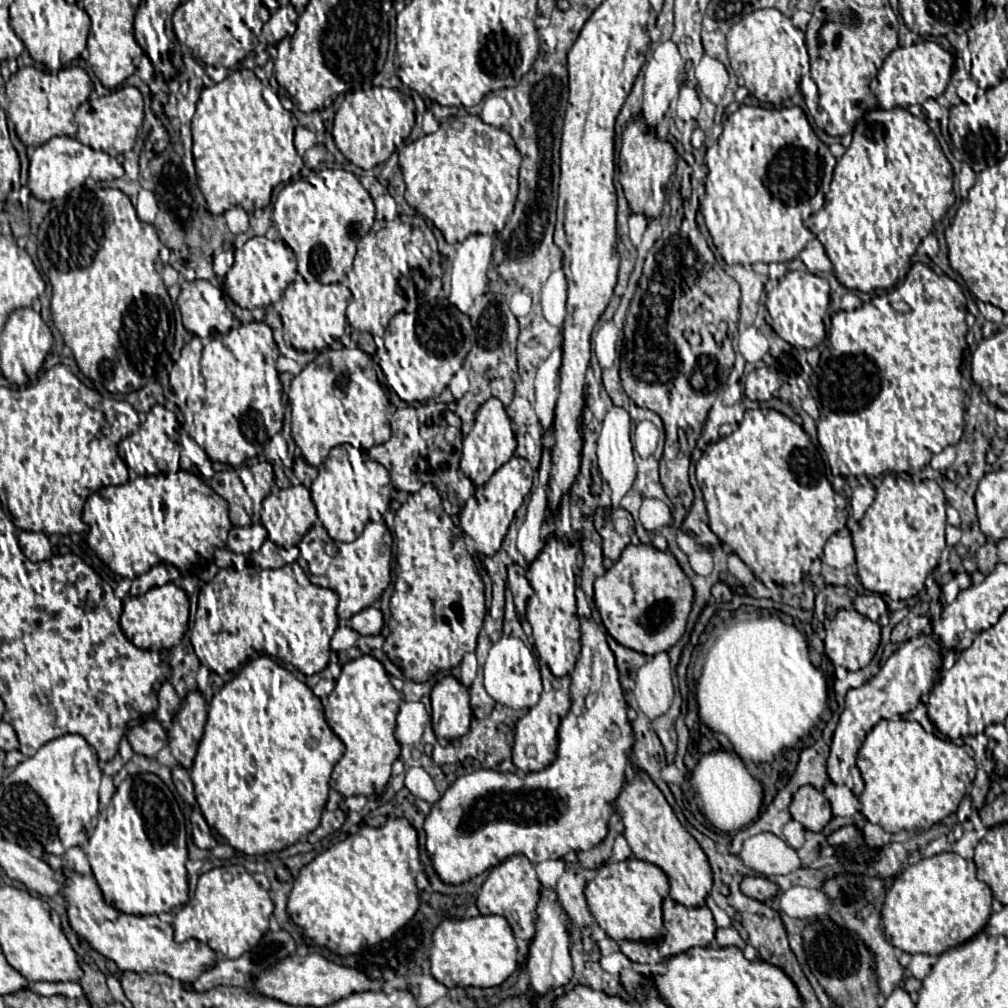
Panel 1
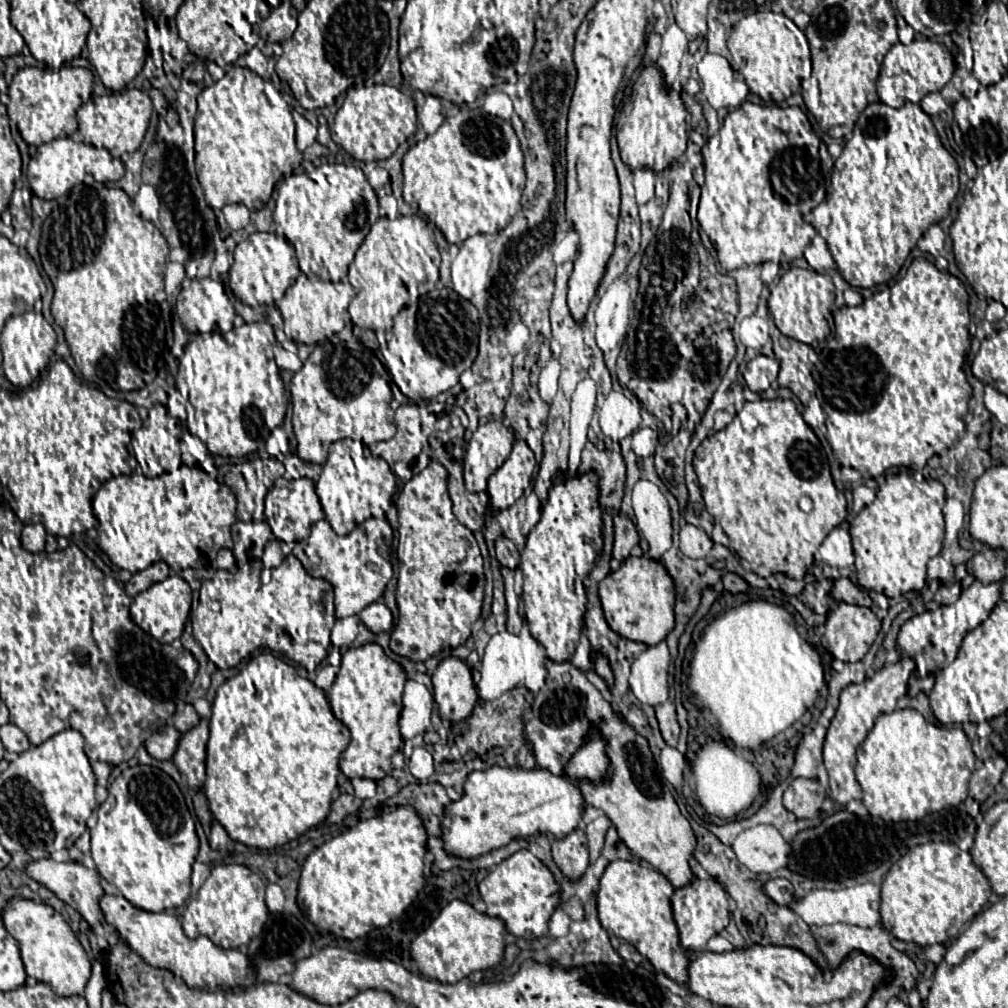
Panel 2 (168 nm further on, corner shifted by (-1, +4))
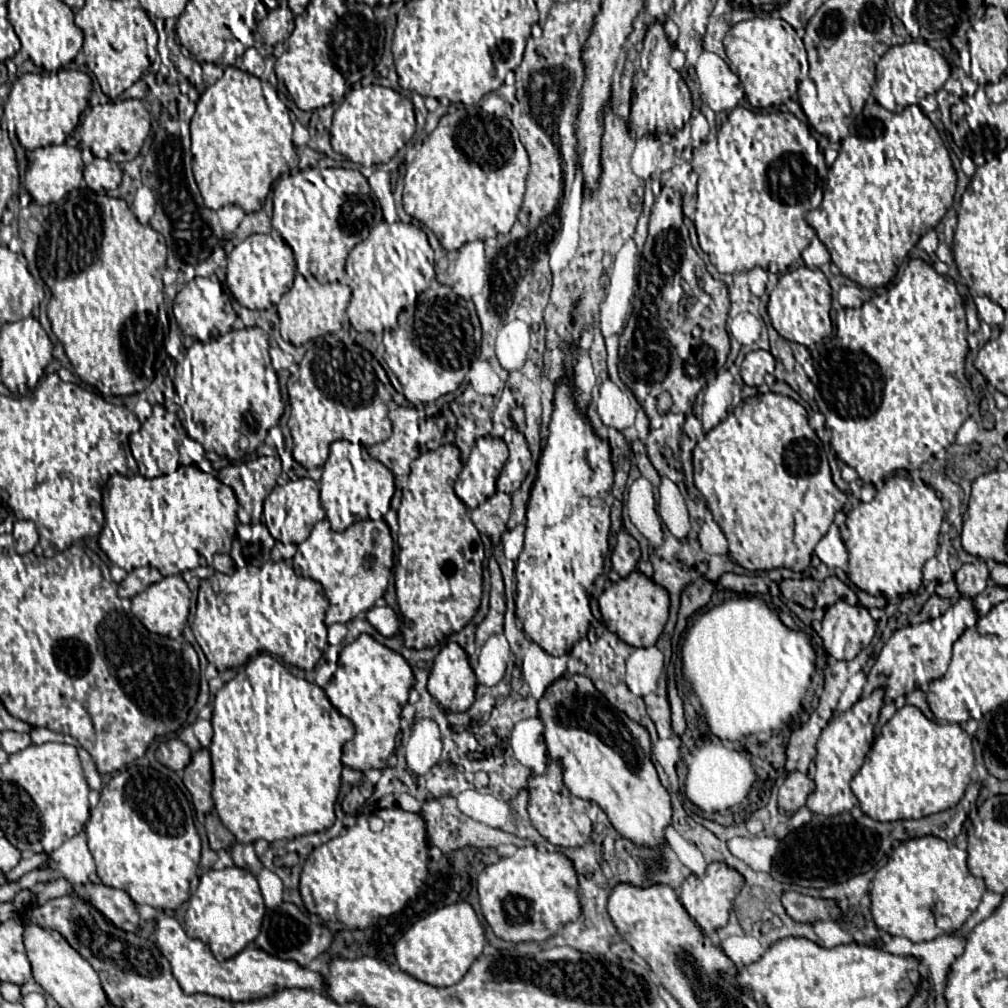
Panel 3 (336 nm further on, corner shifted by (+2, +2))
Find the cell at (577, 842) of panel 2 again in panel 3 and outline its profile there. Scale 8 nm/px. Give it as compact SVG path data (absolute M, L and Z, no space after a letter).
M549 763L545 775L533 775L529 781L531 799L529 799L529 817L535 829L557 847L583 847L591 835L591 821L587 817L589 801L571 795L571 791L563 785L561 767L557 763Z

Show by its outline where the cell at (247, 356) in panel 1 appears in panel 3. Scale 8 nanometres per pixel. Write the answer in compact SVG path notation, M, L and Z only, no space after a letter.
M261 327L241 329L241 333L237 333L231 343L227 335L209 343L195 341L186 350L181 366L183 375L173 379L173 384L177 395L185 400L183 426L187 435L199 442L206 451L213 449L219 457L243 459L245 455L253 453L265 441L267 431L279 423L285 404L281 399L277 373L271 364L269 337Z

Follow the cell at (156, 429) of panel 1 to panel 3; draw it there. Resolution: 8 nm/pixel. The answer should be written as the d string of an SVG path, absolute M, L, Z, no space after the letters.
M164 405L153 406L151 417L141 425L138 432L133 433L129 438L129 446L141 475L152 479L153 477L176 471L179 468L177 439L180 434L179 428L183 430L182 427L182 423L176 413L167 411Z

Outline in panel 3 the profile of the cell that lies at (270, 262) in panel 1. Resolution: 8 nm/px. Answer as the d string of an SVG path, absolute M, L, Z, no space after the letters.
M251 235L229 253L227 287L233 297L247 309L269 309L289 291L295 277L295 259L291 247L271 235Z

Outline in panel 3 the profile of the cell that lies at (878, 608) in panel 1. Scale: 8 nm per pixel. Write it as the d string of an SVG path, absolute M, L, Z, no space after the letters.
M831 576L821 583L816 605L817 607L825 609L833 605L837 599L847 601L849 605L857 605L857 603L859 603L857 595L855 595L843 581L836 576Z

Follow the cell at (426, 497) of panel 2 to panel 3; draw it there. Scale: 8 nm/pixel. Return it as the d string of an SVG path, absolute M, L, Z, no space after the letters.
M455 445L427 451L411 463L411 475L403 489L401 507L397 511L399 529L397 545L401 551L395 567L397 605L403 615L401 635L407 649L431 649L443 639L459 633L477 613L481 603L481 573L483 573L483 543L473 527L467 507L455 495L453 483L461 471L459 449Z

